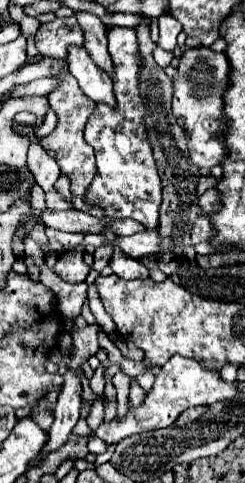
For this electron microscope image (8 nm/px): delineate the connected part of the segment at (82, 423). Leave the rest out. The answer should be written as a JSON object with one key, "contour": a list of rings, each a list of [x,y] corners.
{"contour":[[[84,403],[83,410],[84,412],[81,412],[79,421],[74,427],[72,433],[75,435],[87,436],[87,435],[91,435],[91,429],[88,427],[87,422],[86,422],[86,419],[90,412],[90,407]]]}

